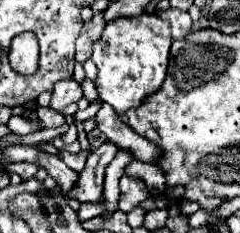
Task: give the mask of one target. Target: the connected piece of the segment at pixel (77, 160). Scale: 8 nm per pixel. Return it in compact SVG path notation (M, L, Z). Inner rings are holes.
M63 150L59 157L69 166L71 169L81 172L85 167L85 163L91 150L81 150L78 154L71 154Z

